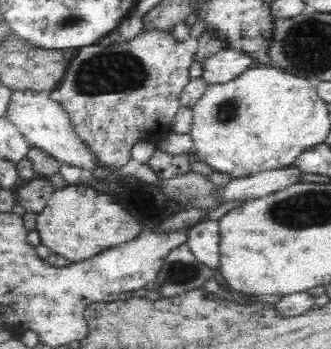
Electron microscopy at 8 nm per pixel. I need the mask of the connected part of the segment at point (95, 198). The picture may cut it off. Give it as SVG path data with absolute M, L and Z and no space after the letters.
M68 184L52 194L46 208L36 218L36 232L40 234L40 246L46 246L52 254L58 254L72 264L84 262L98 252L110 250L118 244L128 244L140 234L138 224L120 204L96 190Z

